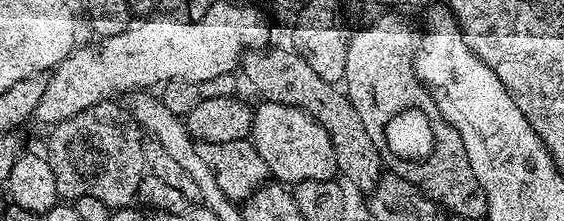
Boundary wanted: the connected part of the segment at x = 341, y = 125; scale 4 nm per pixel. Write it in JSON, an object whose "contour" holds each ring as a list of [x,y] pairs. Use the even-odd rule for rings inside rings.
{"contour":[[[291,48],[273,49],[261,49],[244,57],[241,74],[247,77],[248,84],[260,94],[258,97],[262,101],[292,106],[313,116],[313,120],[317,120],[317,124],[329,132],[329,140],[333,140],[333,152],[337,156],[337,168],[342,181],[348,187],[356,186],[364,192],[374,190],[385,173],[383,157],[377,152],[377,144],[373,144],[369,132],[365,132],[365,123],[361,121],[361,116],[357,116],[357,108],[353,108],[346,93],[338,85],[317,76],[302,54]]]}

